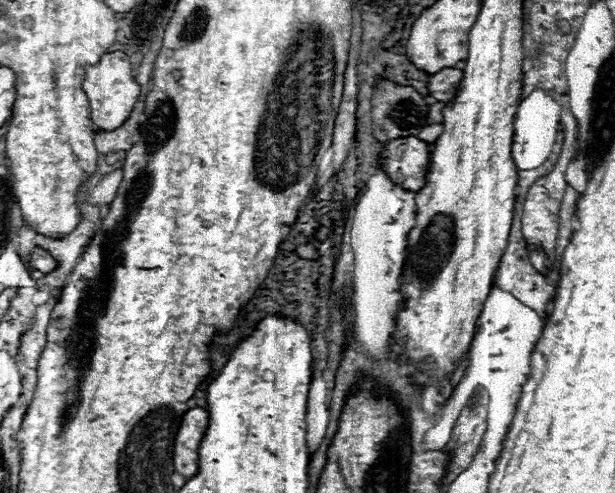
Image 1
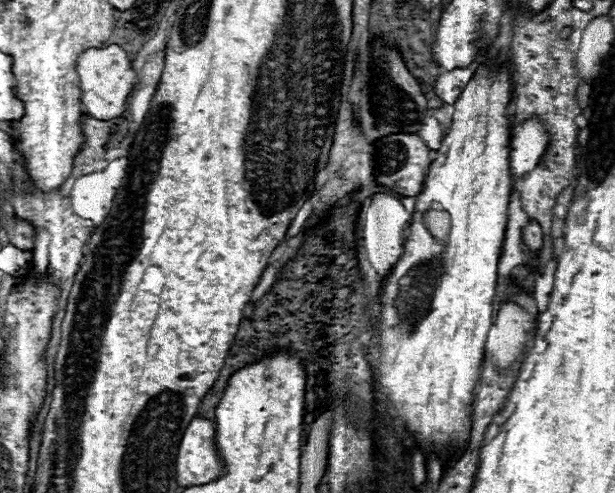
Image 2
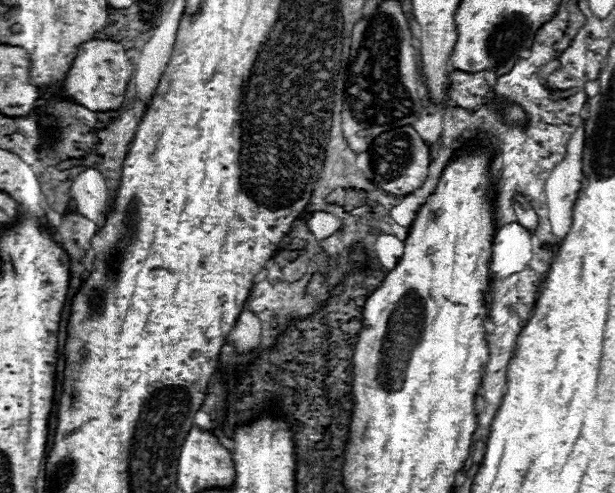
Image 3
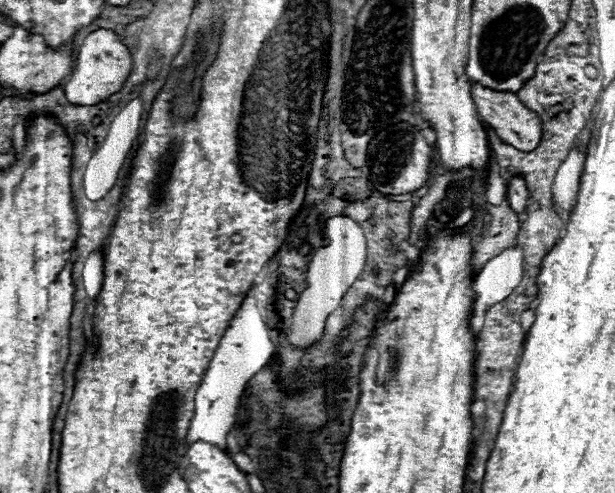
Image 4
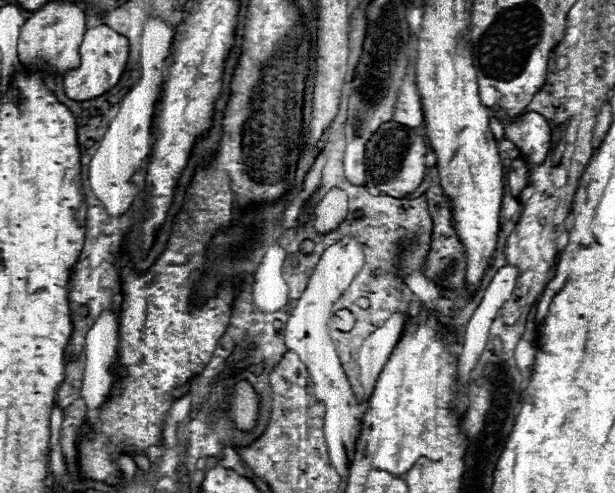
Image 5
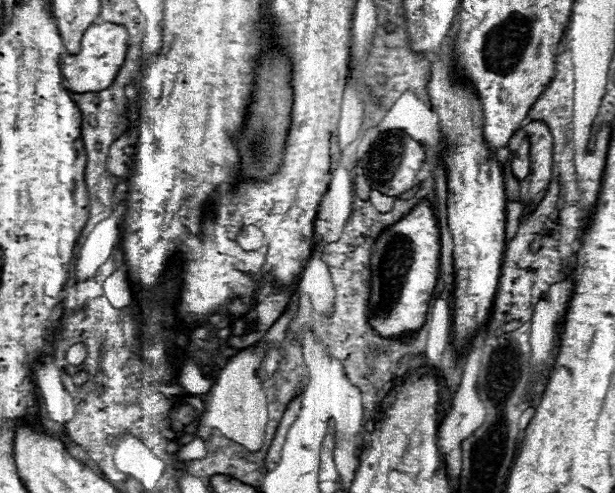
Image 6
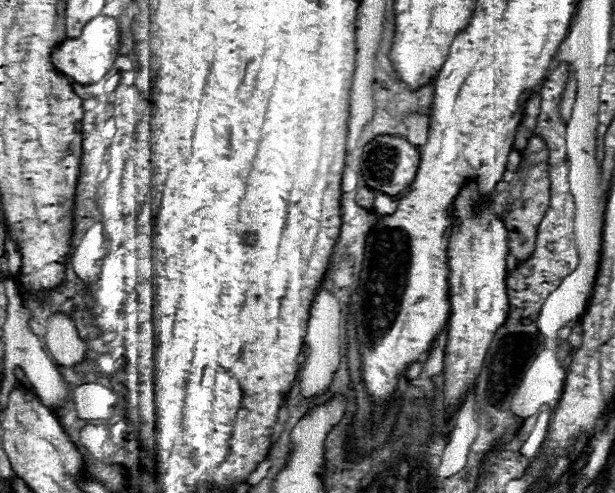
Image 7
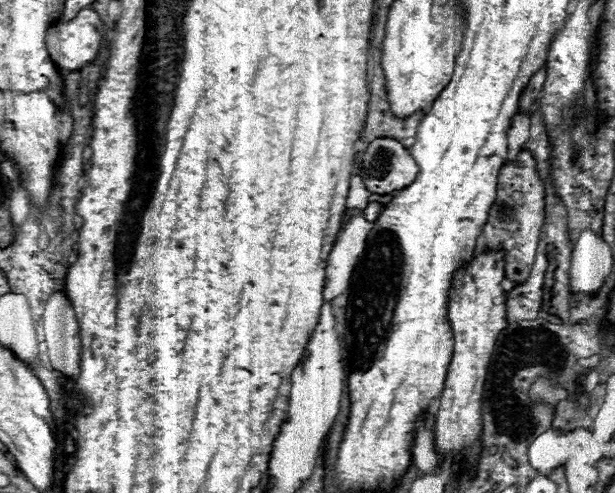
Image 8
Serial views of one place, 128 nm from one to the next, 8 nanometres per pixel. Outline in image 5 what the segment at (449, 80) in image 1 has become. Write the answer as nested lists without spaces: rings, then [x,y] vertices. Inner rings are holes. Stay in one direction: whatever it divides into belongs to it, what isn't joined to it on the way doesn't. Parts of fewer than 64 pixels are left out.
[[[524,112],[514,122],[508,122],[504,126],[504,134],[520,152],[526,154],[526,160],[530,164],[544,162],[550,150],[552,132],[542,116],[538,116],[536,112]]]

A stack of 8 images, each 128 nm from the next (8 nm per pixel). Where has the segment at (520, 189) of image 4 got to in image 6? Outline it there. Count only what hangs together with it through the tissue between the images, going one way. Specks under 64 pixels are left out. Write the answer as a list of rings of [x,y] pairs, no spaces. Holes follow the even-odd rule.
[[[524,138],[524,142],[522,142],[522,146],[520,146],[520,150],[516,150],[514,152],[514,160],[512,160],[512,174],[516,176],[516,180],[524,180],[526,176],[528,176],[528,172],[530,172],[530,158],[528,158],[528,148],[530,148],[530,144],[526,142],[526,138]]]

